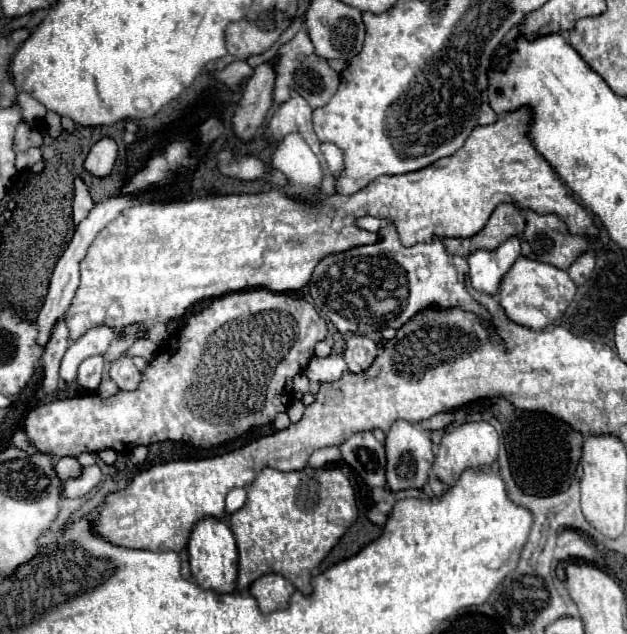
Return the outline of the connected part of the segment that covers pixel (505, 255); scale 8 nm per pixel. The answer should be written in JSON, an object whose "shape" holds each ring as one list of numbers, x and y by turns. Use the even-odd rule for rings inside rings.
{"shape":[[511,236,509,240,505,240,491,254,489,250,473,252,467,258,473,288,479,292,497,296,503,276,509,272,509,268,515,264,519,256,521,256,521,242,517,236]]}

